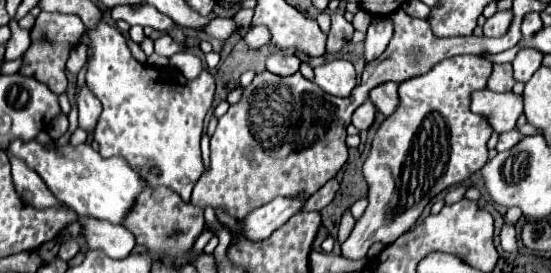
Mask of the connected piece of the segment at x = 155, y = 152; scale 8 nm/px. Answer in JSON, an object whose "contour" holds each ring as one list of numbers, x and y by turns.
{"contour":[[99,19,95,27,87,27,85,37,91,49,91,59,87,61,85,85,103,103,103,113,99,117,95,131,101,157,123,157,145,181,157,187,165,185,175,193,179,193,183,201,189,201,195,181,205,171,199,141,203,133,205,115,211,109,215,97,213,75,207,69,203,69,197,79,185,79,177,69,171,69,169,65,163,69,141,65,139,61,133,59,121,31,115,25,109,25,105,19]]}

